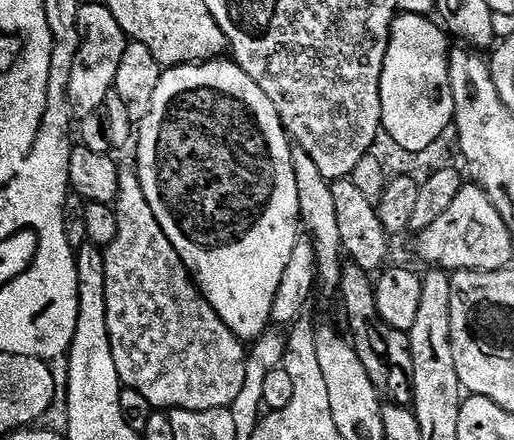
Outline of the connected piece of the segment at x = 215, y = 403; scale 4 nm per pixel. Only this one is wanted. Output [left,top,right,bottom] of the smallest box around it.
[103,168,247,411]

